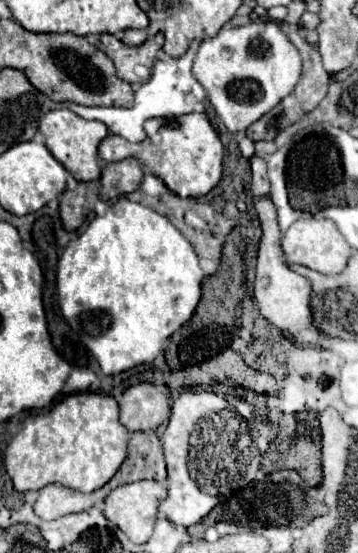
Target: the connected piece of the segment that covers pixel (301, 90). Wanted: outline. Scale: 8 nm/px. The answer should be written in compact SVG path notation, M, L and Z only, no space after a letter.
M280 23L280 29L288 35L288 39L296 45L296 49L298 49L300 55L302 55L302 61L304 61L302 77L300 77L296 89L294 89L284 101L280 101L280 105L276 105L272 111L268 111L264 117L260 117L256 123L252 123L252 125L246 129L246 133L248 133L254 141L258 141L258 139L266 139L266 141L274 139L282 129L290 127L290 125L296 123L302 115L306 115L308 111L312 111L312 109L324 99L324 95L326 95L326 91L328 91L328 83L330 83L330 75L328 75L326 69L322 67L322 57L320 57L318 49L314 49L308 41L304 41L304 39L300 37L298 25L286 25L286 23Z

